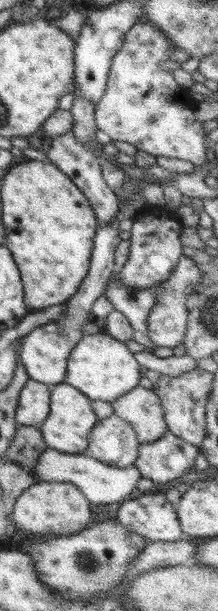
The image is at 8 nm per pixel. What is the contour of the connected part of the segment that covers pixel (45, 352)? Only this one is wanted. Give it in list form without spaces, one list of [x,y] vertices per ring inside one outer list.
[[[118,212],[116,220],[105,226],[99,226],[96,230],[89,272],[79,285],[77,292],[65,303],[66,306],[69,306],[67,312],[56,321],[37,326],[22,338],[22,347],[19,349],[20,359],[31,379],[50,387],[64,382],[70,352],[84,336],[84,324],[94,319],[92,315],[93,303],[105,293],[105,287],[115,272],[114,250],[122,241],[119,237],[121,231],[119,221],[123,218],[124,216]]]

